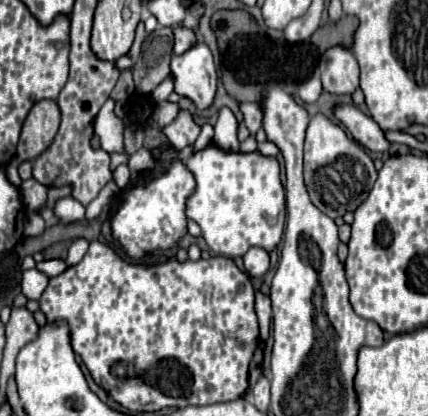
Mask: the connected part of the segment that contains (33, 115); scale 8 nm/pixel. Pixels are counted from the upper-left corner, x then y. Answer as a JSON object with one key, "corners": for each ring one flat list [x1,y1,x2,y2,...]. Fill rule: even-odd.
{"corners":[[50,99,38,101,30,109,24,121,16,159,20,163,28,159,36,159,52,143,58,131,58,125,60,125,60,109,56,101,50,101]]}

